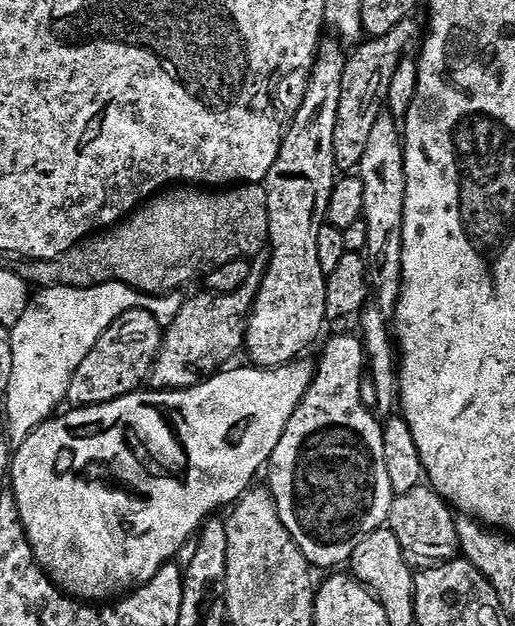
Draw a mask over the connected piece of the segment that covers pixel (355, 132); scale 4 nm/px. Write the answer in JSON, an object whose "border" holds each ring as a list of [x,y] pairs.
{"border":[[[410,16],[396,29],[380,36],[373,36],[360,43],[346,60],[344,75],[341,78],[340,102],[337,105],[335,129],[333,129],[333,155],[335,168],[342,173],[353,172],[362,160],[368,133],[374,124],[376,101],[385,94],[394,70],[403,53],[413,41],[417,42],[422,35],[421,22]]]}

